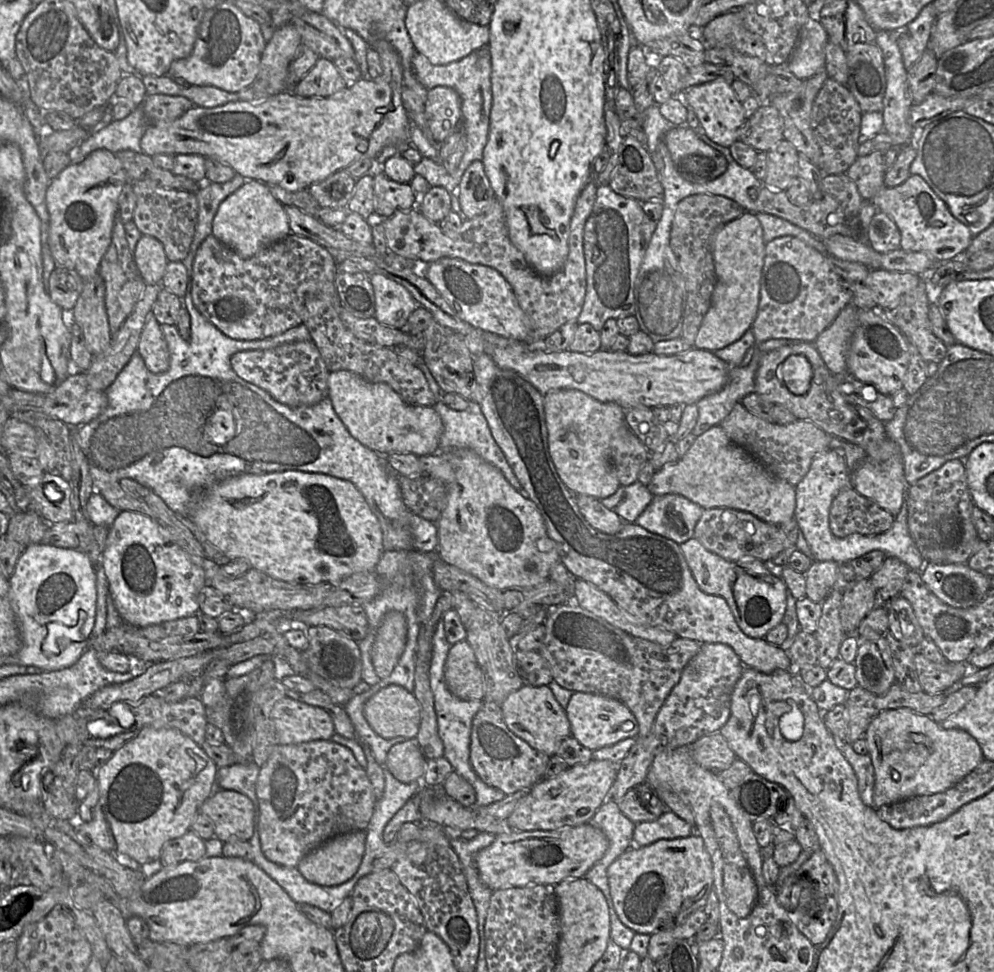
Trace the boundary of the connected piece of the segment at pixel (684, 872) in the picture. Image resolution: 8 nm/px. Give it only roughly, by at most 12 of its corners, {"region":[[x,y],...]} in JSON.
{"region":[[696,832],[632,846],[607,869],[621,922],[652,935],[704,909]]}

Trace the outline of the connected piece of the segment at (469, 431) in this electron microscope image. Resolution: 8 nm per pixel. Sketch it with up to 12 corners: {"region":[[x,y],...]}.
{"region":[[433,406],[444,431],[438,452],[468,448],[525,495],[483,413]]}

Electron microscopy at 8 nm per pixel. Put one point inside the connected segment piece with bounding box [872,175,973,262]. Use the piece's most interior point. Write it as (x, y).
(926, 225)

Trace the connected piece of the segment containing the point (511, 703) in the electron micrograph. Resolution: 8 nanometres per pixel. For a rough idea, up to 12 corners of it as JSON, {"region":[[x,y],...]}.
{"region":[[523,685],[500,707],[509,730],[550,757],[571,736],[549,685]]}

